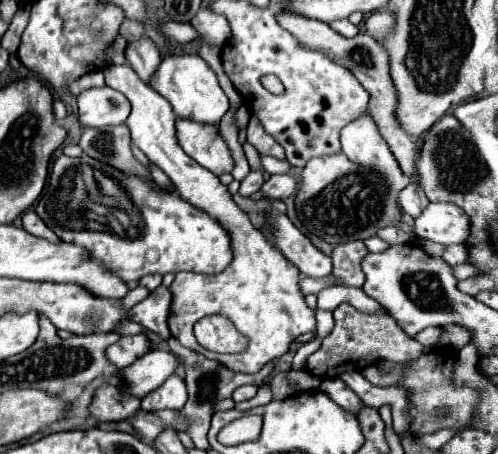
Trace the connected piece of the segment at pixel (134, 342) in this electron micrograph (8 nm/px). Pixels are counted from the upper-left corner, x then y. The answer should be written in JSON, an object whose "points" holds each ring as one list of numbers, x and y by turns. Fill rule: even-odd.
{"points":[[142,334,122,336,114,346,108,346,106,358,110,360,110,364,116,366,116,370,122,370,122,368,130,366,130,362,134,362,142,354,146,354,148,350,150,350,150,346,148,346,146,336,142,336]]}

